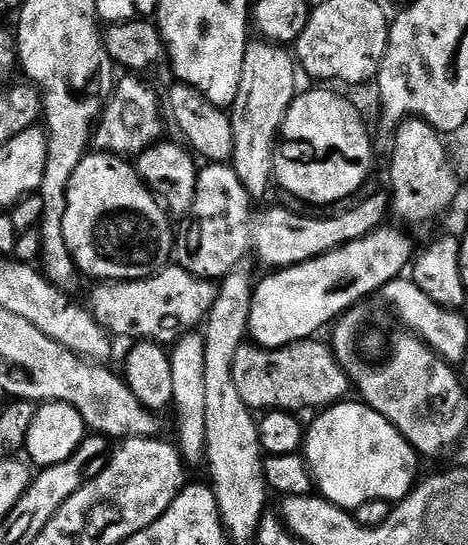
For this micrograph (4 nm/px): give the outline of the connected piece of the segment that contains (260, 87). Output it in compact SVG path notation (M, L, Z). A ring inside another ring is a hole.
M266 40L248 41L245 64L241 64L241 84L237 88L235 103L229 107L231 123L233 124L233 156L230 165L234 166L245 192L249 192L252 200L260 200L259 198L265 197L267 189L273 186L275 147L281 138L285 116L297 96L295 70L297 74L296 59L286 45Z

